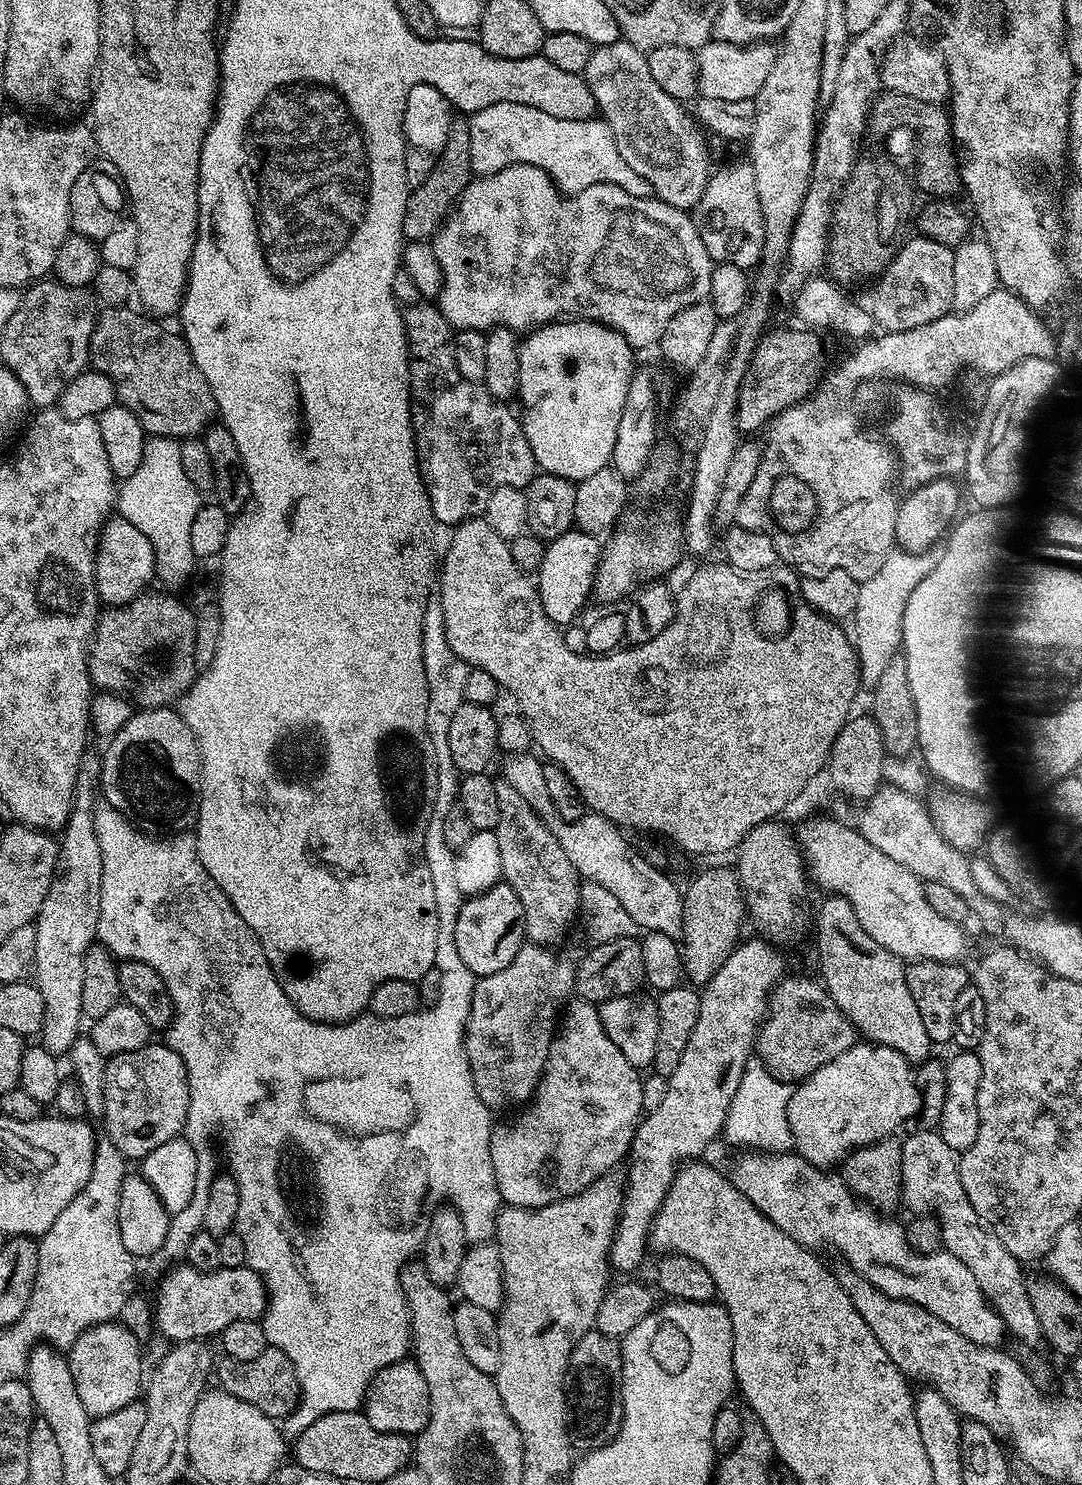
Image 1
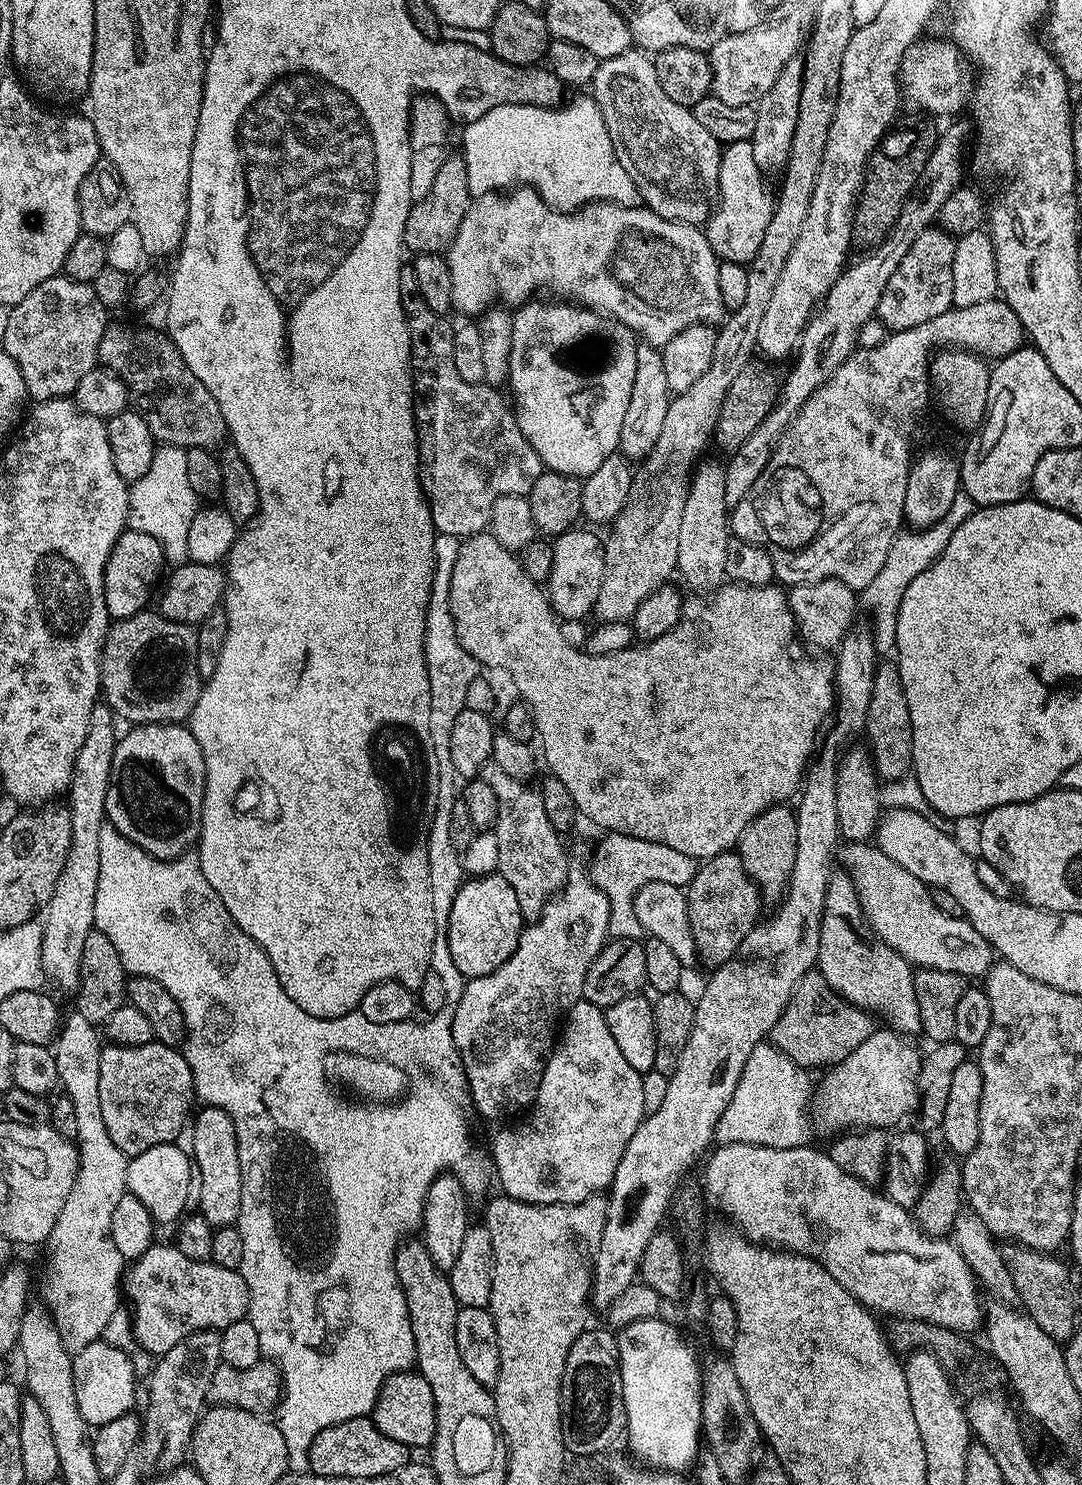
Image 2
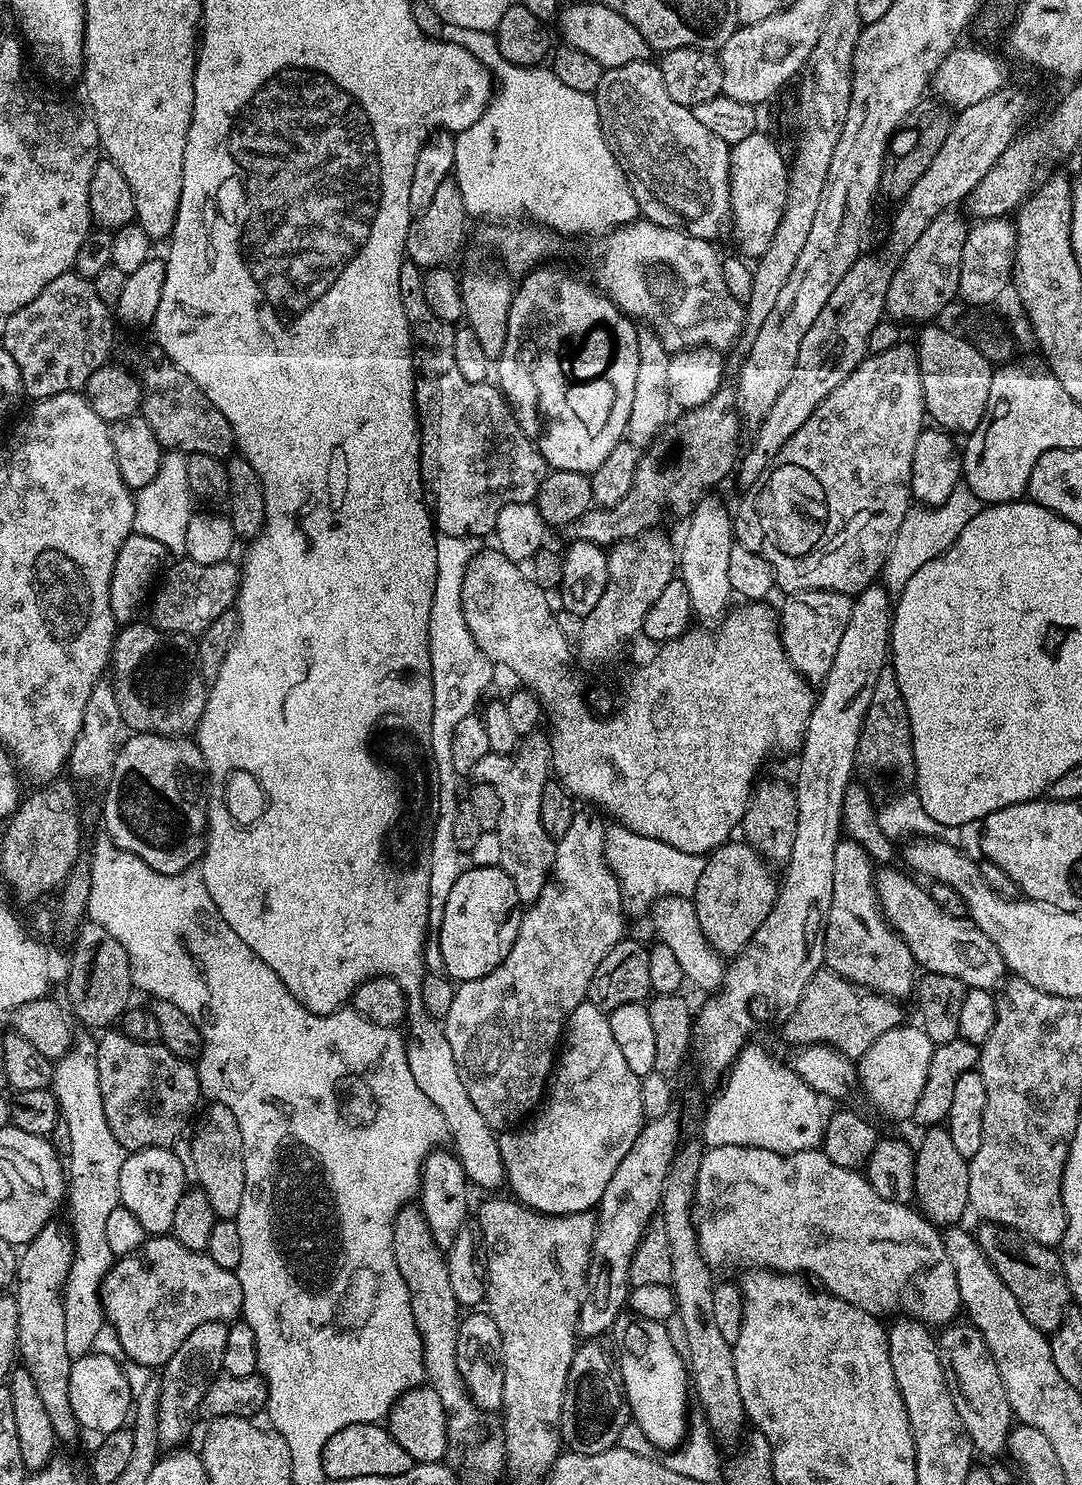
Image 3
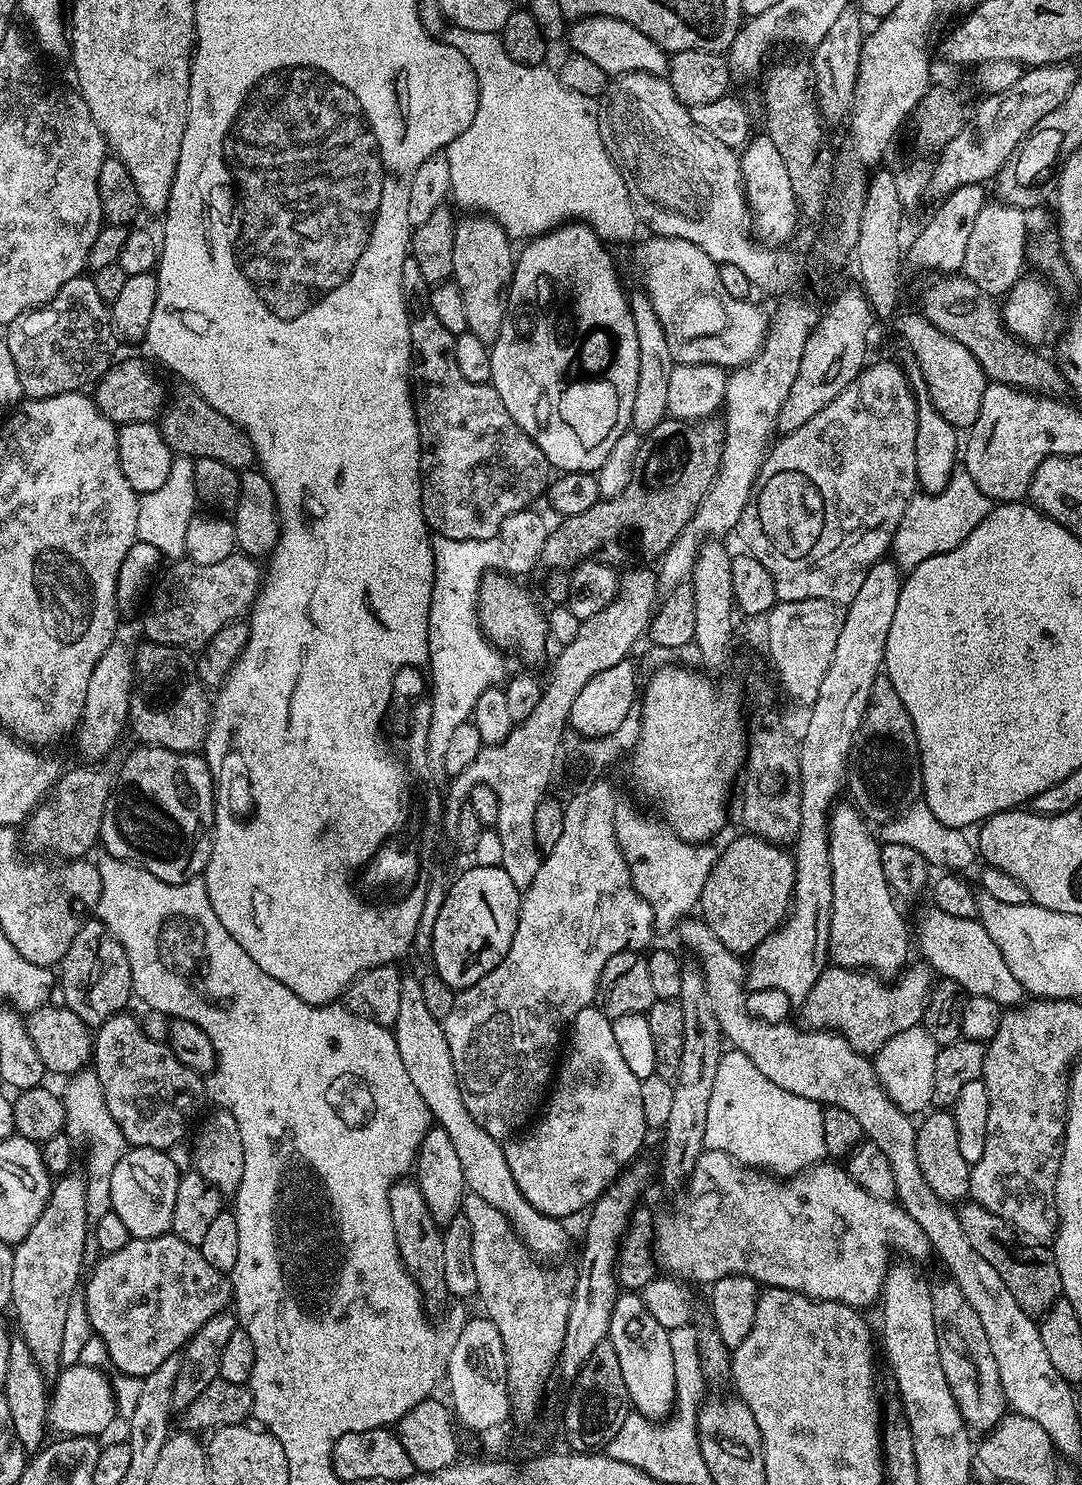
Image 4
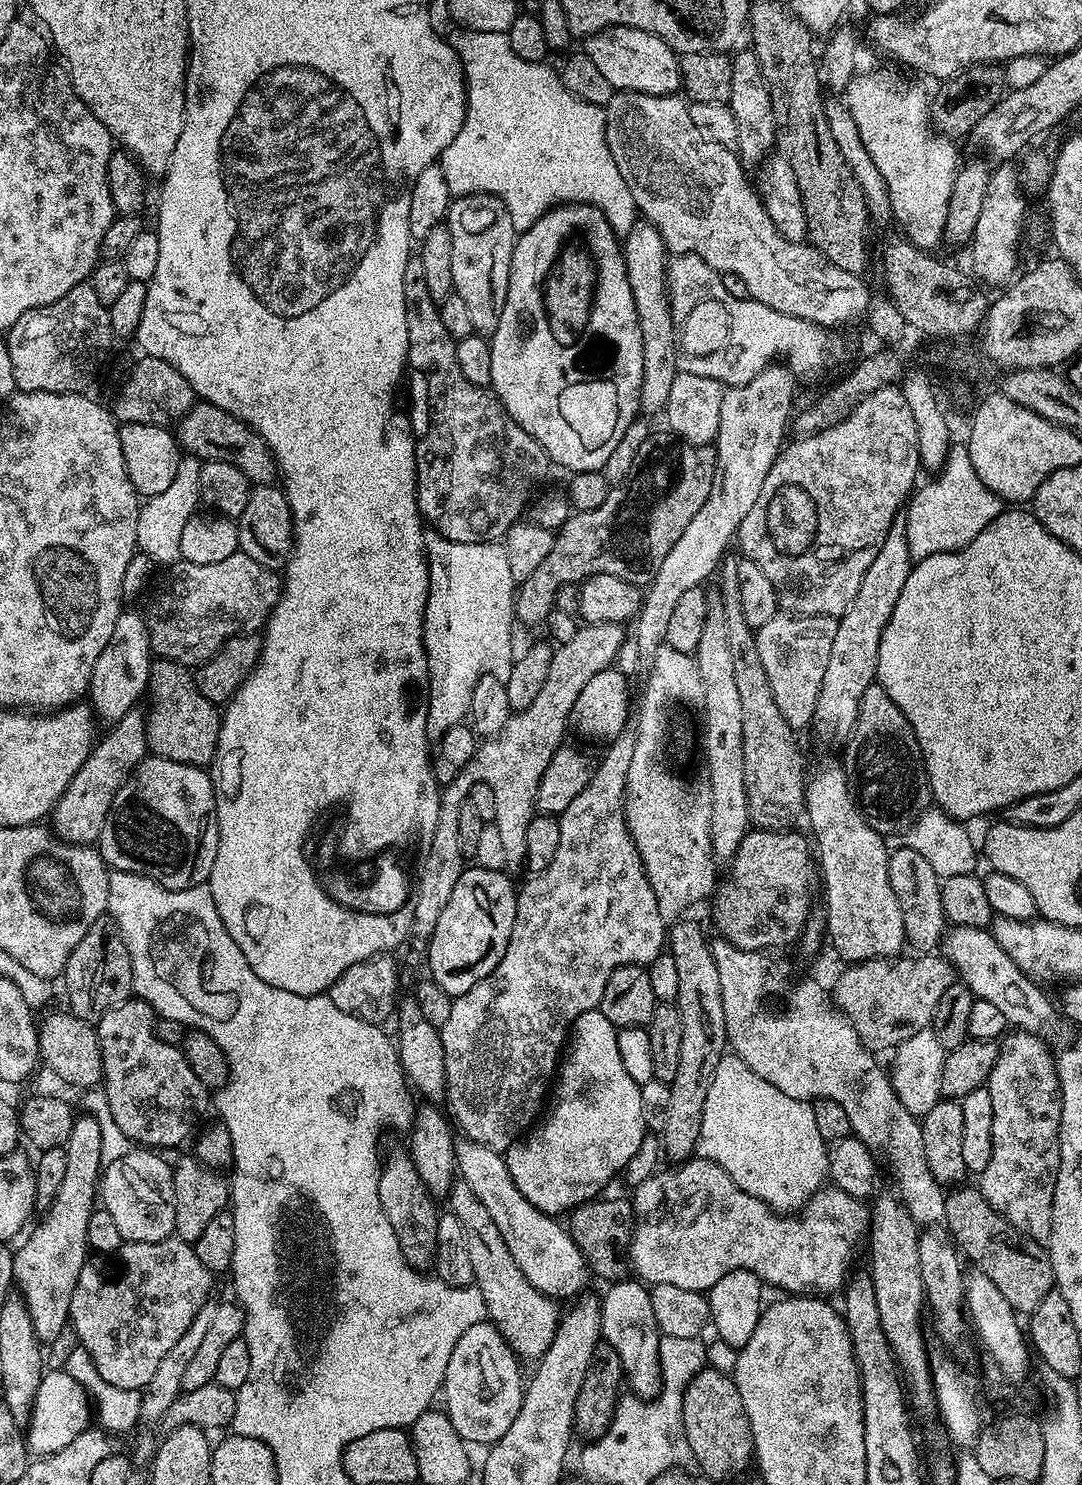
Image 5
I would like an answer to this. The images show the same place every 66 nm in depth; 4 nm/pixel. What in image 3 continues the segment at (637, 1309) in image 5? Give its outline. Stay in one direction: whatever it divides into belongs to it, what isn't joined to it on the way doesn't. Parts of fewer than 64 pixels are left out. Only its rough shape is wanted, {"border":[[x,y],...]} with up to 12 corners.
{"border":[[628,1310],[614,1321],[631,1419],[653,1449],[677,1449],[690,1408],[668,1408],[663,1323]]}

